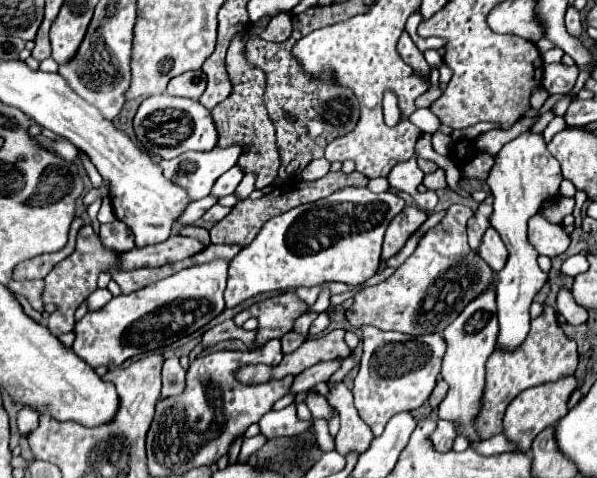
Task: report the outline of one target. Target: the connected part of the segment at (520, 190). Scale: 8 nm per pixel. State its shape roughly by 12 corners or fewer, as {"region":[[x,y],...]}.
{"region":[[531,132],[501,148],[487,178],[489,224],[509,260],[495,280],[497,350],[529,334],[549,280],[527,220],[559,192],[559,162]]}

